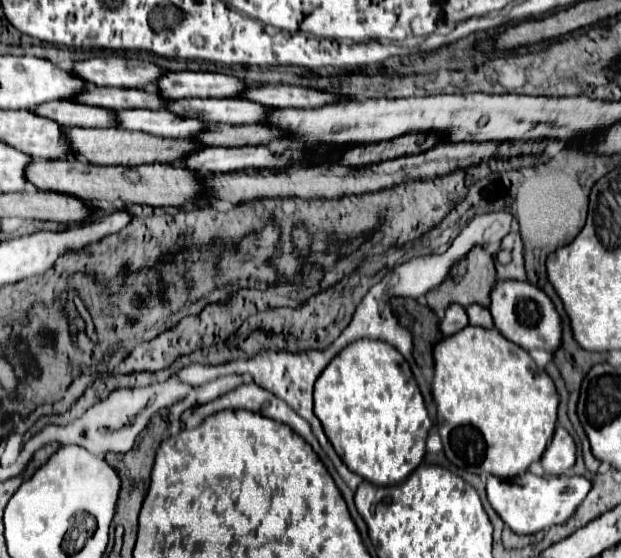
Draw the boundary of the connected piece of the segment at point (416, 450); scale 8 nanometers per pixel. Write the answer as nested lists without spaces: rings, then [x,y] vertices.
[[[359,340],[351,346],[345,346],[317,378],[313,400],[315,416],[321,420],[323,430],[327,430],[327,438],[335,452],[345,462],[345,466],[351,466],[351,470],[355,470],[355,474],[361,478],[379,486],[387,486],[403,482],[403,478],[407,478],[407,474],[411,474],[411,470],[421,464],[431,420],[409,364],[393,346],[375,340]]]

